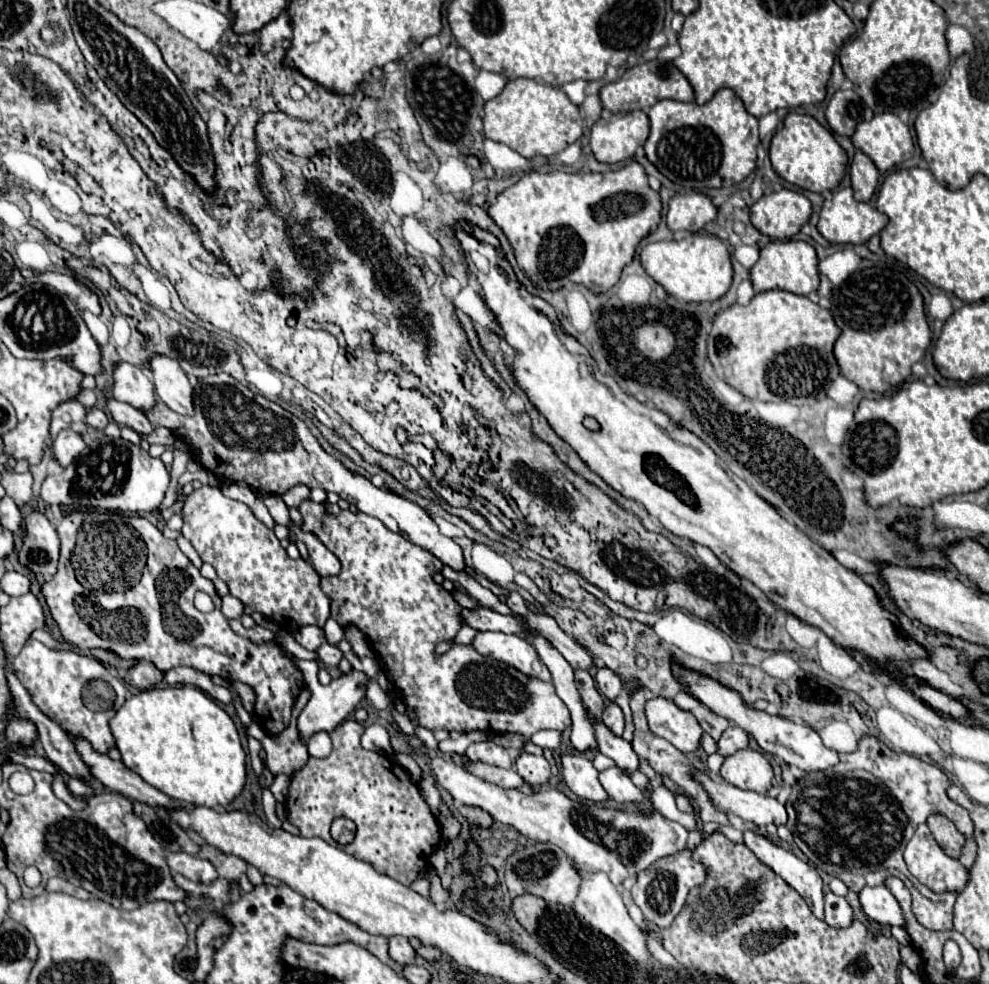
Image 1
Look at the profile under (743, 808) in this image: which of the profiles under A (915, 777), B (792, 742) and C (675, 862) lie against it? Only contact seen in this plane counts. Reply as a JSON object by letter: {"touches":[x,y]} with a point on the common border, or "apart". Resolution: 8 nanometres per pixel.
{"A":{"touches":[786,815]},"B":"apart","C":"apart"}

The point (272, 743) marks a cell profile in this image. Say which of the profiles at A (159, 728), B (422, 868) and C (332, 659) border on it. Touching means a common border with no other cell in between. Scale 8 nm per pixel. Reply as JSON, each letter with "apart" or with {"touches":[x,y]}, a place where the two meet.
{"A":"apart","B":{"touches":[300,768]},"C":"apart"}

